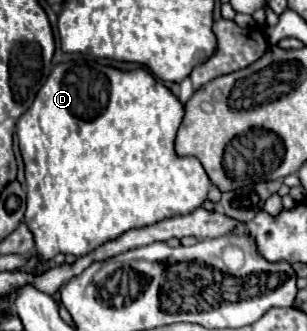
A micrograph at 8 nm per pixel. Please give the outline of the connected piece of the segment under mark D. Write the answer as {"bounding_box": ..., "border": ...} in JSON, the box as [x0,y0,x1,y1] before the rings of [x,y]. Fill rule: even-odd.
{"bounding_box":[16,59,210,259],"border":[[[94,59],[58,63],[32,107],[16,123],[28,189],[26,223],[34,233],[38,257],[52,259],[56,253],[80,257],[132,227],[152,225],[200,207],[210,179],[196,157],[178,157],[174,149],[182,117],[184,103],[142,67],[122,71]]]}

